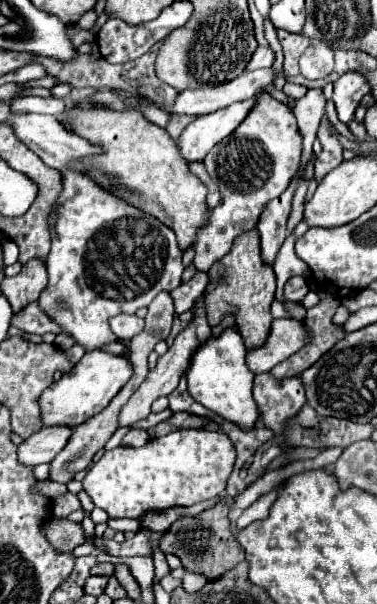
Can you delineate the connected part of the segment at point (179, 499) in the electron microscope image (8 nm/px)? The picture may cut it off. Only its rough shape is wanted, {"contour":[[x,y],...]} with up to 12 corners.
{"contour":[[183,429],[117,447],[83,487],[109,517],[219,497],[235,449]]}

